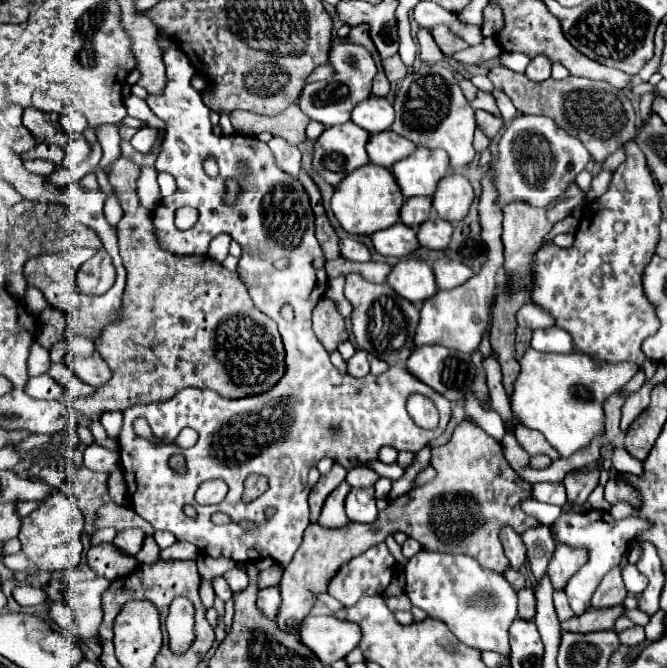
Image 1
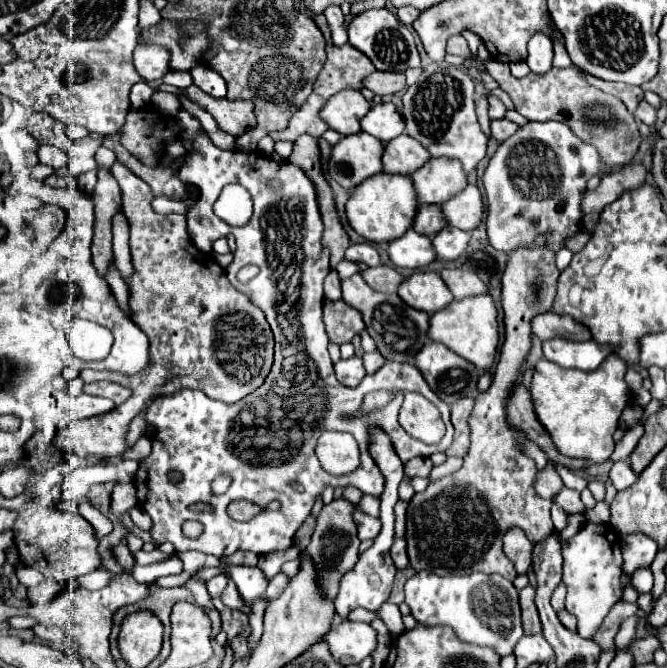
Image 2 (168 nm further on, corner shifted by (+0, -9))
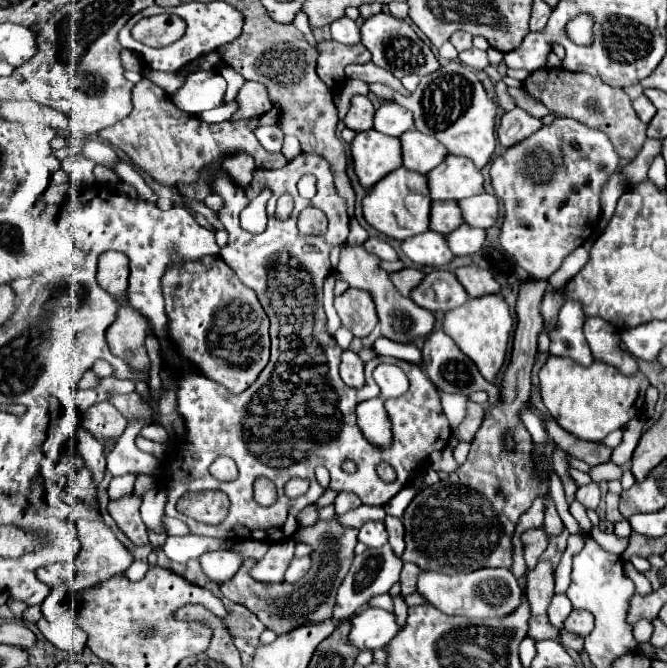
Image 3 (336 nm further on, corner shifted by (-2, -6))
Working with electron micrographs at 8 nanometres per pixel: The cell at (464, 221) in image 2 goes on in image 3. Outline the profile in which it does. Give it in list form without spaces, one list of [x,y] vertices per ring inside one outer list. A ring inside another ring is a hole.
[[[481,193],[467,197],[459,201],[459,207],[463,209],[463,219],[471,227],[489,229],[499,219],[499,201],[495,195]]]

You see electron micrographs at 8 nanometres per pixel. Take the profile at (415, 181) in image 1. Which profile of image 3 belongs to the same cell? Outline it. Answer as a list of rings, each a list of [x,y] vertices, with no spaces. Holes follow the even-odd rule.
[[[447,155],[427,177],[433,201],[459,201],[483,193],[483,175],[467,157]]]

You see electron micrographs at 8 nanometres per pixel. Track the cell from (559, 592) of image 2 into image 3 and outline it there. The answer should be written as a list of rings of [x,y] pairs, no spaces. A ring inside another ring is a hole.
[[[555,595],[551,605],[549,605],[549,621],[557,627],[563,629],[563,621],[567,619],[567,615],[573,611],[569,599],[565,595]]]

